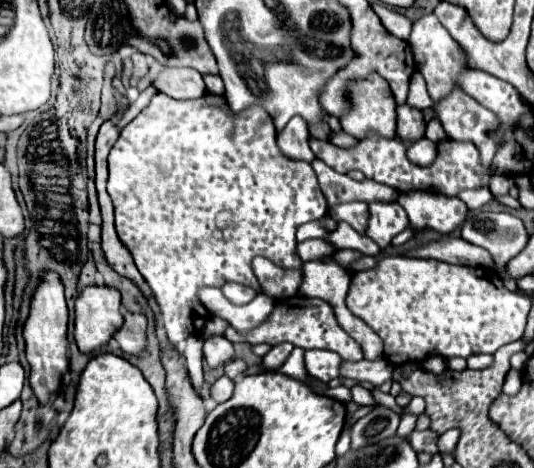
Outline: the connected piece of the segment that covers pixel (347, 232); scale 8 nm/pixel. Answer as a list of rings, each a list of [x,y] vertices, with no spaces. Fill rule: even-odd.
[[[338,222],[338,228],[332,234],[326,234],[324,240],[330,242],[336,252],[338,250],[356,250],[356,252],[366,254],[366,256],[376,256],[380,252],[380,248],[368,236],[358,234],[346,222]]]

